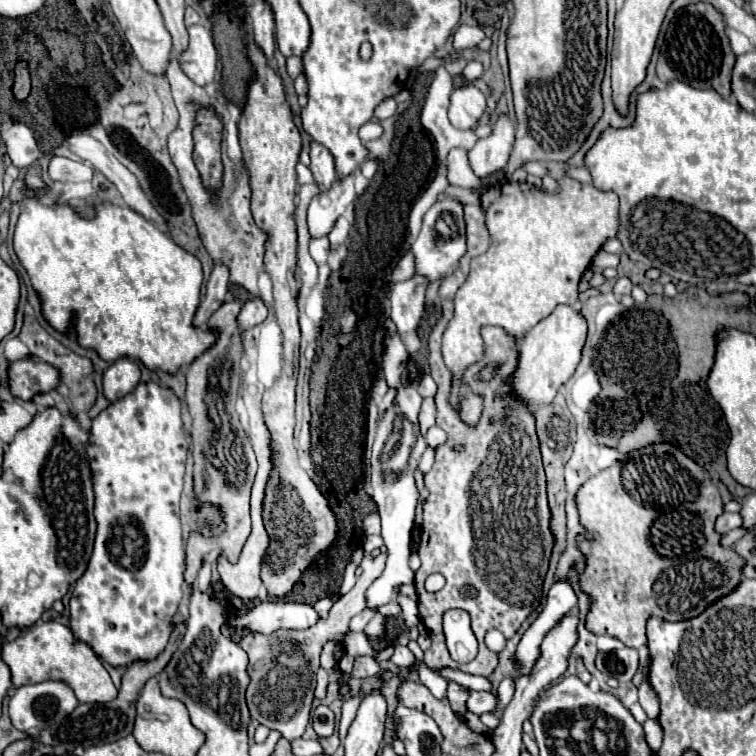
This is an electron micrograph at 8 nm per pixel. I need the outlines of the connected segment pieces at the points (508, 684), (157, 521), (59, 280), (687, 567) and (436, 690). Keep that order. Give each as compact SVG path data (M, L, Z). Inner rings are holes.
M503 678L503 682L499 684L499 688L497 688L497 706L495 706L495 710L491 712L493 716L497 716L497 718L501 718L501 714L503 714L503 708L511 702L511 698L513 698L513 692L515 692L515 684L513 684L513 680L511 678Z
M139 382L133 392L111 402L93 418L87 458L95 490L97 538L85 574L71 596L71 628L77 640L85 640L97 656L113 666L155 658L171 634L171 618L183 598L185 544L179 522L189 432L177 394L157 382Z
M33 162L25 170L23 182L33 194L23 200L25 208L13 232L13 248L31 278L33 290L41 298L41 314L49 326L61 334L73 328L79 346L93 348L105 362L131 356L141 360L149 370L159 368L169 374L175 374L183 364L191 364L195 356L201 356L215 344L213 330L193 326L203 284L201 262L193 254L179 248L155 224L127 206L105 200L95 204L91 218L83 218L67 202L47 202L45 196L49 190L43 182L43 168L39 162Z
M657 442L657 444L649 444L645 448L639 448L635 452L627 454L627 460L623 460L617 466L611 466L603 472L599 472L597 476L589 478L575 494L575 502L577 502L577 510L579 510L579 522L583 526L583 534L579 534L577 540L577 548L581 550L581 554L585 556L585 570L579 574L579 586L581 590L591 598L591 608L587 612L585 618L585 628L593 634L607 634L613 636L617 640L621 640L623 644L631 646L631 648L643 648L647 644L647 636L645 636L645 622L649 620L649 616L659 616L663 620L689 620L699 616L707 606L711 606L717 598L729 594L741 580L741 568L745 566L745 560L735 554L731 548L723 548L719 544L719 534L715 532L713 524L717 520L717 516L723 512L723 502L719 496L719 490L715 484L711 484L709 474L705 472L705 468L701 468L699 464L695 464L691 458L687 458L679 448L675 448L669 442ZM659 516L659 542L667 542L667 558L663 558L661 554L657 554L657 550L651 544L651 526L653 520Z
M421 664L419 676L421 676L421 682L431 690L431 694L435 698L439 698L439 700L445 698L445 690L447 690L447 680L445 678L441 678L437 672L429 670L425 664Z

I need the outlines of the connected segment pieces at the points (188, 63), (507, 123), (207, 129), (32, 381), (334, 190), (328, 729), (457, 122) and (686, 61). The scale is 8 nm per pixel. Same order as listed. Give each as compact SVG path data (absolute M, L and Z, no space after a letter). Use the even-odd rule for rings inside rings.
M195 24L187 28L189 46L187 52L181 52L179 66L181 70L199 86L207 86L215 78L217 70L217 52L213 46L213 36L207 26Z
M499 114L491 126L491 134L469 150L469 166L475 176L489 176L495 170L505 168L511 148L511 132L515 132L513 120L507 114Z
M201 110L197 116L199 128L195 130L195 152L193 160L197 170L203 176L203 182L209 190L217 190L221 186L223 166L221 166L221 122L213 114L213 110Z
M37 358L11 362L9 366L11 392L21 400L31 400L37 394L51 392L59 386L59 370Z
M345 176L343 180L335 180L329 190L319 192L311 204L309 204L309 232L311 236L327 236L327 232L333 228L337 216L345 214L347 206L355 200L355 188L353 188L355 176Z
M321 704L313 712L313 728L319 736L331 736L333 734L333 712Z
M457 88L451 94L449 120L459 130L471 130L479 122L485 106L485 96L479 88Z
M697 2L681 8L667 30L665 42L659 48L657 78L661 82L683 82L693 88L711 88L725 100L731 96L731 72L735 54L731 52L729 38L725 34L723 16L707 2Z

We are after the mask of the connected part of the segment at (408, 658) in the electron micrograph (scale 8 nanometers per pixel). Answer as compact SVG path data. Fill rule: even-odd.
M395 646L395 654L391 656L391 662L395 662L401 668L407 668L407 666L413 666L417 660L407 646Z

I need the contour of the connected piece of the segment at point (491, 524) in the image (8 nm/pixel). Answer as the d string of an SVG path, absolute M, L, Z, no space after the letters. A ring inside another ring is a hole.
M465 204L463 212L467 254L461 258L459 268L441 280L441 318L429 336L429 366L431 376L437 382L437 426L447 432L449 440L435 450L435 464L431 472L425 474L429 498L423 506L423 528L417 550L421 568L415 572L415 588L419 592L419 614L431 636L431 646L423 654L449 656L441 618L451 608L463 608L471 614L471 630L479 642L479 654L473 662L465 664L465 672L487 676L497 666L497 654L485 646L485 632L497 628L505 634L505 638L511 638L523 620L539 606L539 576L543 586L553 548L553 534L549 530L551 514L547 506L547 482L535 434L535 420L527 406L511 400L513 396L507 390L509 386L505 386L505 380L515 372L517 366L515 338L511 338L503 328L485 326L481 330L485 342L483 360L463 372L463 380L469 380L485 364L501 366L495 380L489 384L477 388L477 384L471 380L471 388L481 394L485 402L479 424L463 424L447 400L453 376L441 356L441 334L453 316L453 296L467 280L471 258L487 252L489 248L489 232L485 228L483 208L479 204ZM453 444L463 444L465 450L455 452L451 448ZM435 572L445 576L445 586L439 592L429 594L425 590L425 578Z

